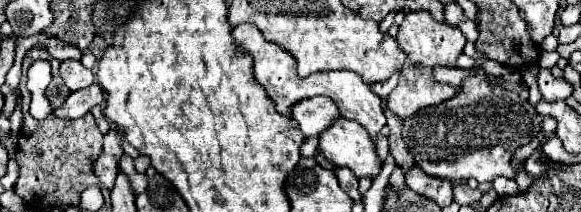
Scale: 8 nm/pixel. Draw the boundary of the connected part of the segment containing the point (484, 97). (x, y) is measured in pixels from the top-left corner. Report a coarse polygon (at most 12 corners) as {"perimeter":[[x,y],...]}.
{"perimeter":[[484,72],[404,118],[420,170],[514,178],[540,116]]}

